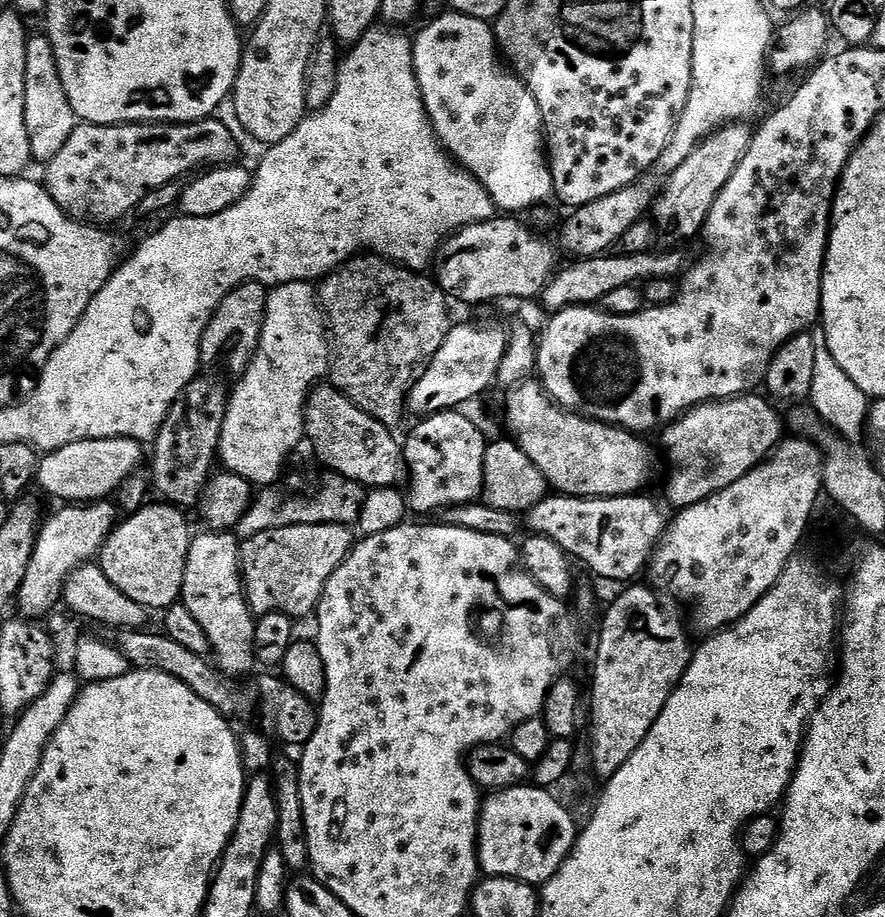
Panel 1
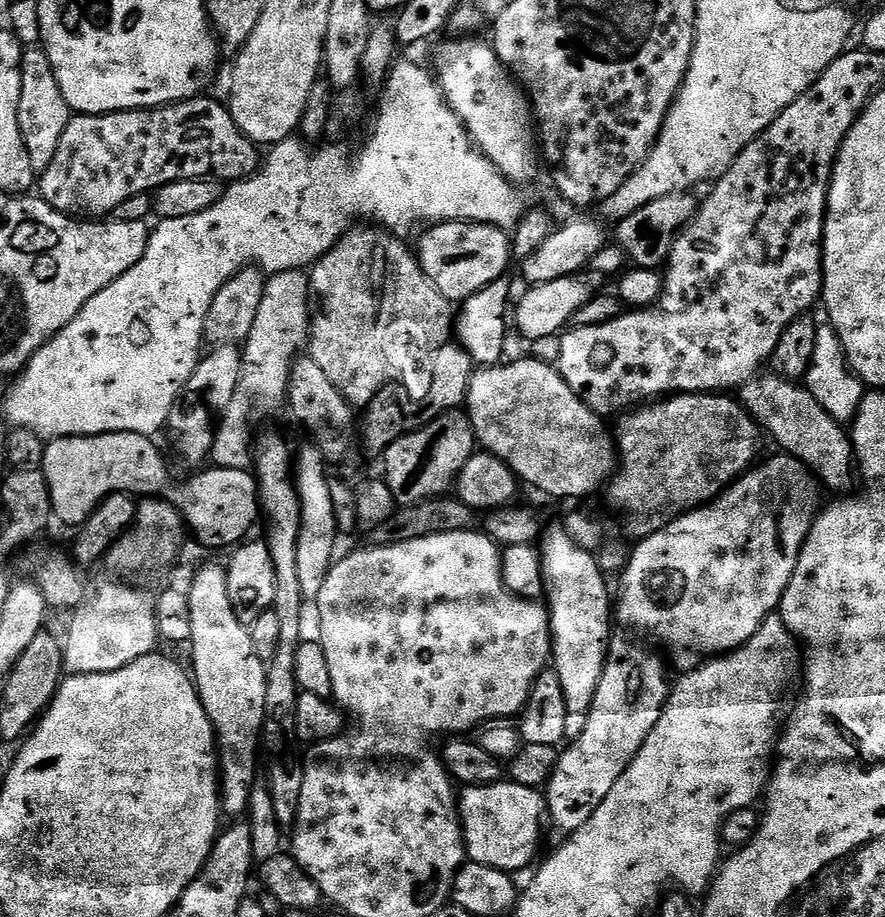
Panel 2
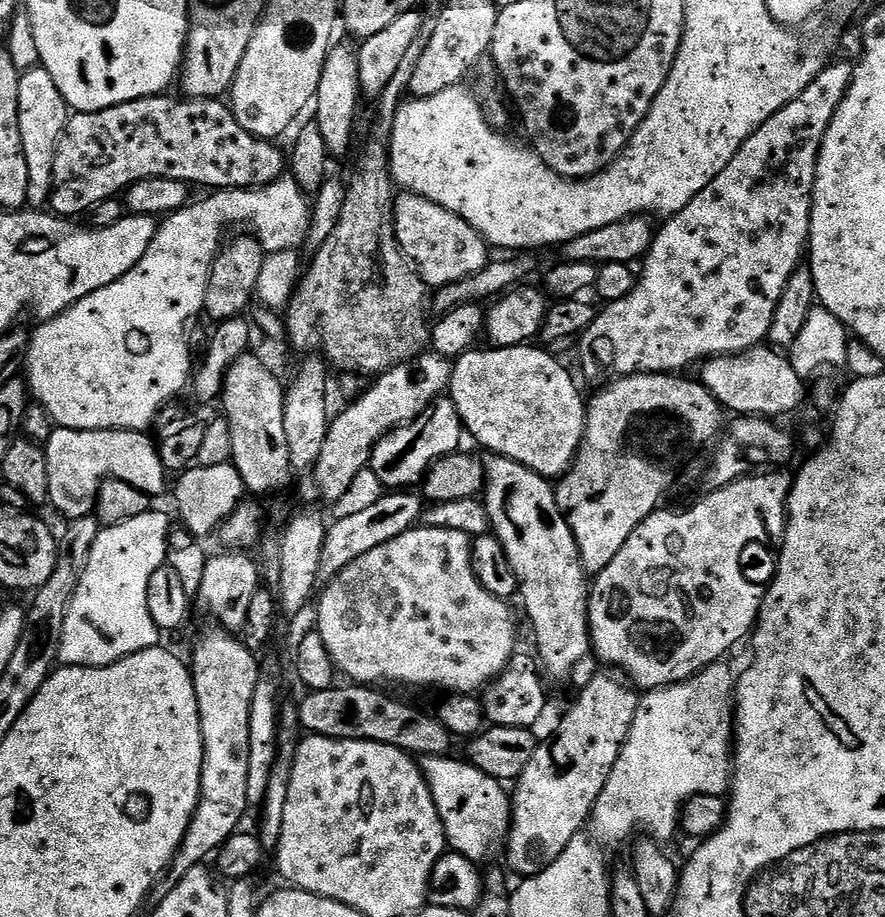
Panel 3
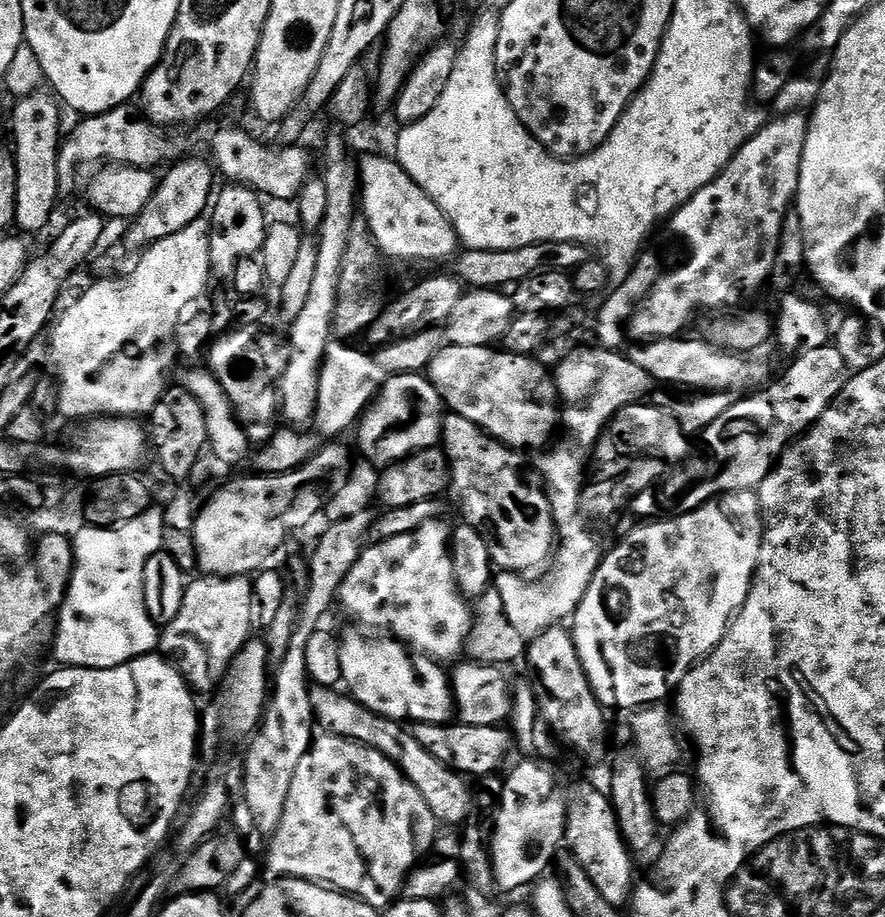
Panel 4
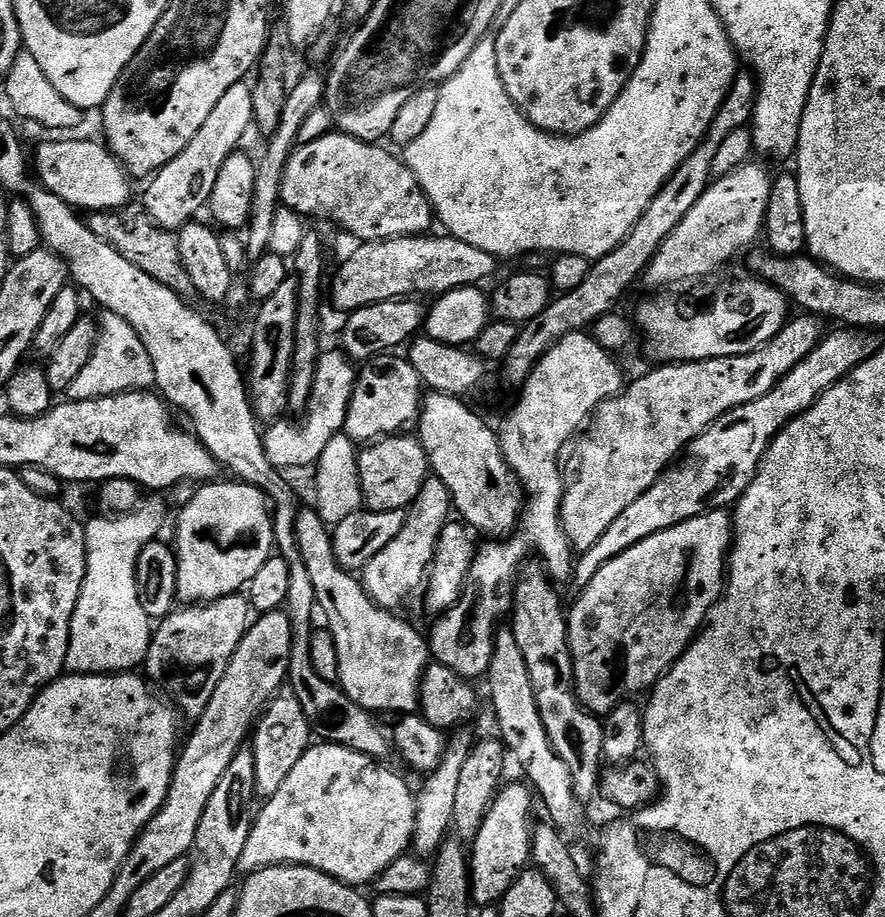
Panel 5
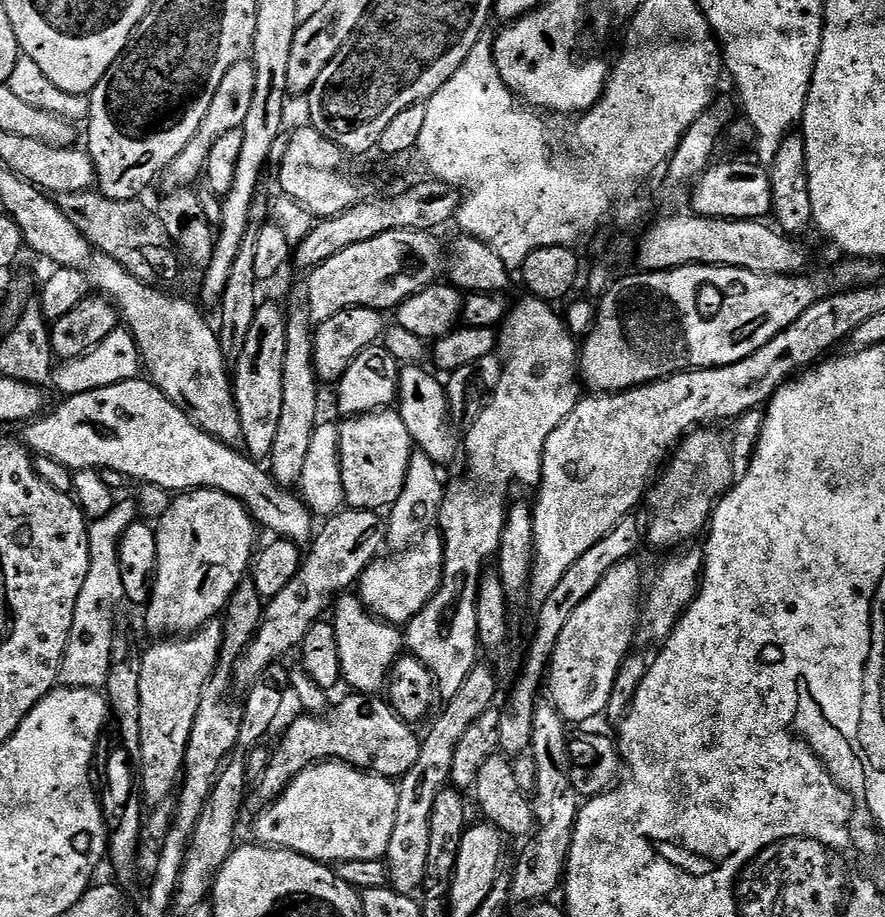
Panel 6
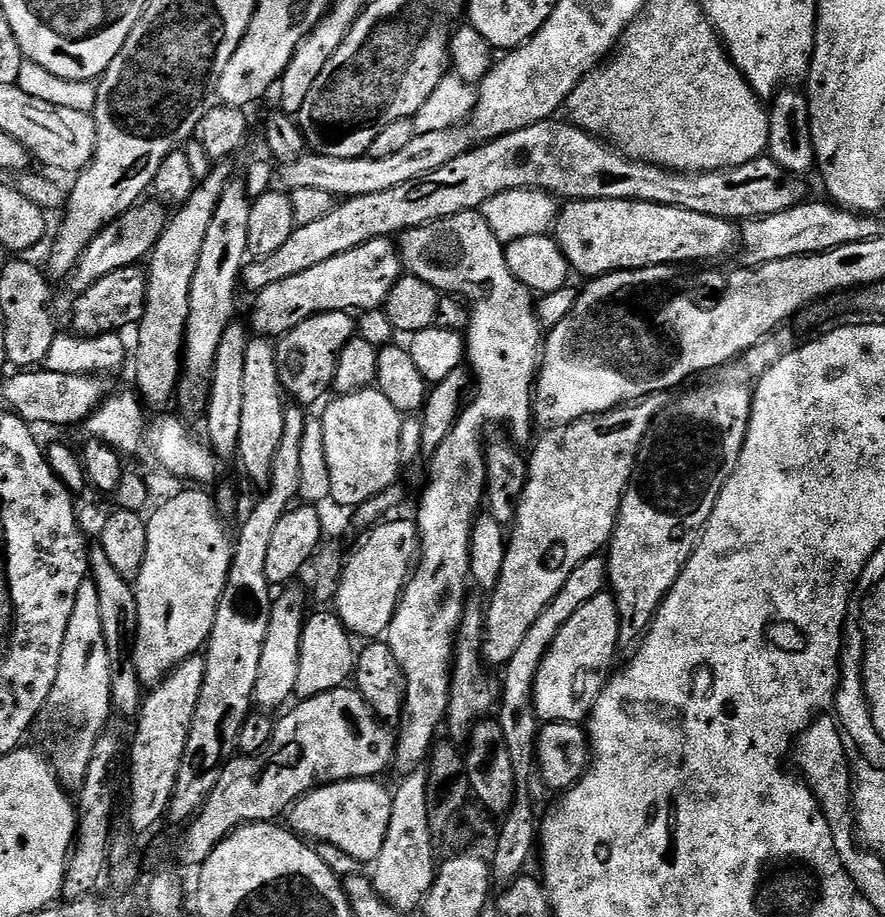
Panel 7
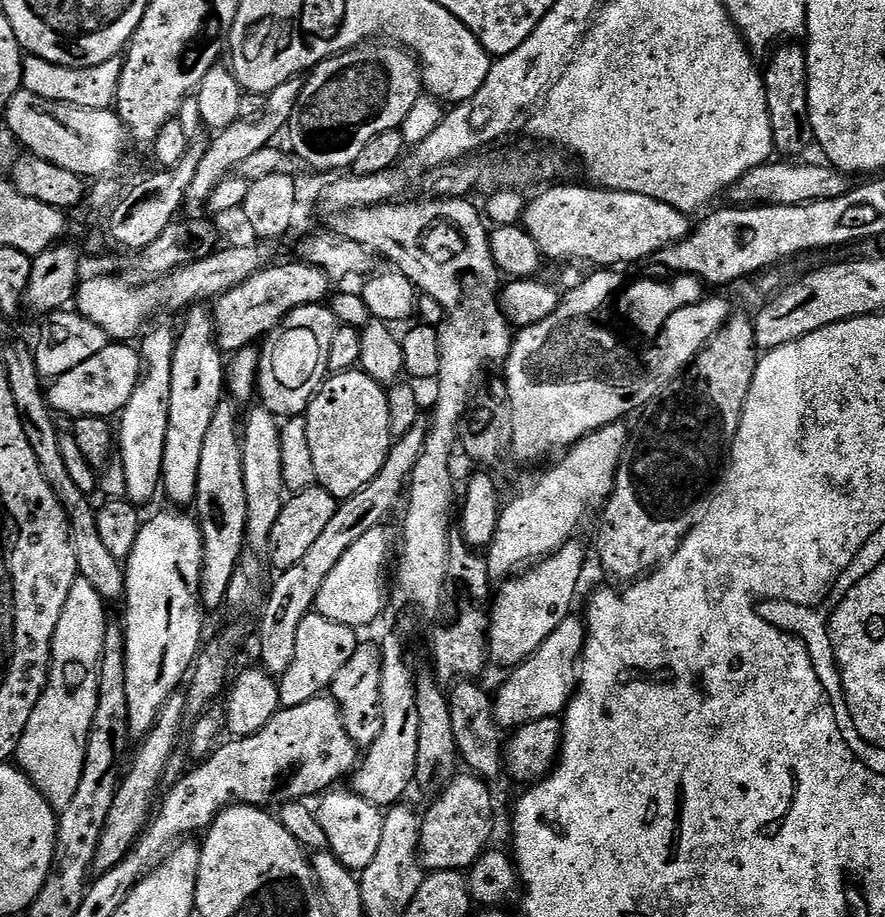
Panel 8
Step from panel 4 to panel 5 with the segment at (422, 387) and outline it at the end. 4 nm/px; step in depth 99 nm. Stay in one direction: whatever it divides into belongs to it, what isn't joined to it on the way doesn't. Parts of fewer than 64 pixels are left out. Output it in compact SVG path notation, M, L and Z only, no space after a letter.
M396 354L374 356L356 373L343 435L357 442L375 442L386 436L403 433L407 424L417 423L421 407L422 383L410 361L401 357L399 360Z

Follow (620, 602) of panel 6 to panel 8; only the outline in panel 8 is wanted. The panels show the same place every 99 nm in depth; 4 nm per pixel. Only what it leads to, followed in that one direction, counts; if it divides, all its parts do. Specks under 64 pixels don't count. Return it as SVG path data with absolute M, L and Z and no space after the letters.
M569 618L553 630L550 638L507 673L508 681L494 692L492 713L501 729L517 730L538 719L559 717L566 707L570 690L578 683L580 654L584 650L586 624L583 619Z

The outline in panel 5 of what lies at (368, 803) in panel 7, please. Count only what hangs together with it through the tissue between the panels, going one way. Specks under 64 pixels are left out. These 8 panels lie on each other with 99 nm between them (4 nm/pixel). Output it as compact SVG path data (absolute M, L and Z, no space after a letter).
M320 742L315 746L309 747L298 760L298 764L294 766L290 774L278 792L272 797L265 799L262 806L264 809L255 813L252 829L250 830L250 838L246 838L246 846L242 846L242 858L240 859L239 871L244 874L257 872L259 868L272 868L276 864L301 864L307 868L318 870L322 874L332 876L336 880L340 880L343 884L351 884L353 886L361 886L360 884L371 885L378 877L387 870L395 859L405 855L409 851L412 835L414 834L414 826L416 825L416 796L408 789L408 784L396 772L391 772L388 768L383 768L384 764L377 762L375 759L364 753L353 752L348 747L342 745Z

